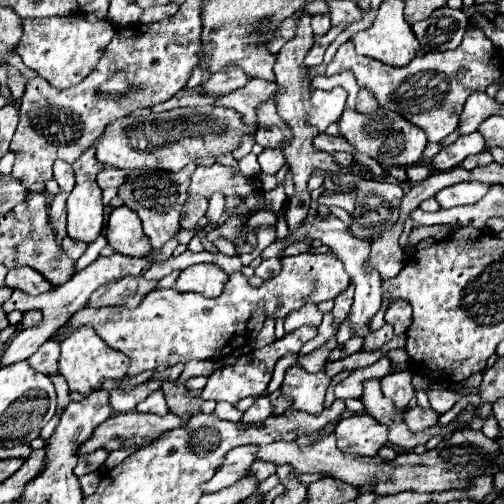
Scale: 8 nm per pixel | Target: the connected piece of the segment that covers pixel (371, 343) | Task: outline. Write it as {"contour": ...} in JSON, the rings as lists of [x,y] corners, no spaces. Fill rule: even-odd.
{"contour":[[[386,324],[384,328],[380,328],[380,330],[372,332],[370,336],[366,336],[366,340],[364,340],[364,350],[366,350],[366,352],[376,352],[376,350],[380,350],[386,342],[390,342],[390,338],[392,338],[392,326]]]}

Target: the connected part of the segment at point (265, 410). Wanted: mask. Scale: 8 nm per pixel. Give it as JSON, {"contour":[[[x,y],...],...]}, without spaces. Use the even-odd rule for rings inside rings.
{"contour":[[[258,398],[258,402],[244,412],[242,422],[258,424],[258,422],[264,422],[268,416],[272,416],[272,412],[274,412],[274,406],[272,406],[270,398]]]}

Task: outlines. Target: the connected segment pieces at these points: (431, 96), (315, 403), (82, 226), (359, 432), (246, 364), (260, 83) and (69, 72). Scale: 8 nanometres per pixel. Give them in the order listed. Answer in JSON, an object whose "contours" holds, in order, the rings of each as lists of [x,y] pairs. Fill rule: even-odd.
{"contours":[[[[468,26],[462,44],[456,50],[428,52],[424,56],[416,56],[408,66],[402,68],[386,66],[374,58],[360,56],[356,54],[354,44],[346,42],[338,48],[336,56],[328,64],[326,76],[332,76],[340,70],[352,70],[356,74],[358,86],[372,90],[382,108],[394,110],[422,128],[428,136],[428,142],[440,142],[456,130],[466,98],[474,90],[484,92],[486,86],[501,76],[500,70],[503,68],[500,63],[503,63],[501,50],[484,36],[482,30]]],[[[292,366],[286,372],[284,384],[282,384],[282,394],[294,400],[292,410],[300,410],[300,412],[318,416],[318,412],[322,412],[322,408],[324,408],[324,394],[326,394],[330,382],[332,382],[332,378],[326,376],[324,370],[310,374],[298,366]]],[[[90,146],[72,168],[76,186],[68,196],[68,236],[72,240],[92,242],[100,236],[104,224],[102,190],[96,184],[96,176],[104,166],[98,164],[94,146]]],[[[356,414],[340,420],[334,434],[340,450],[352,448],[358,456],[376,456],[378,450],[388,442],[388,428],[378,424],[368,414]]],[[[304,326],[304,328],[298,328],[290,334],[286,334],[282,340],[276,340],[260,350],[252,350],[250,354],[244,354],[238,358],[238,362],[234,366],[224,366],[224,368],[218,368],[212,376],[208,376],[208,384],[204,386],[200,398],[202,400],[216,400],[216,402],[230,402],[230,404],[236,404],[238,400],[246,398],[246,396],[258,396],[262,394],[266,388],[268,388],[268,382],[272,378],[272,372],[274,372],[274,366],[276,362],[286,356],[286,354],[298,354],[302,344],[308,342],[310,338],[316,336],[316,328],[312,326]]],[[[252,78],[248,80],[248,84],[244,88],[238,88],[230,94],[224,94],[218,98],[216,106],[224,106],[224,108],[232,108],[238,114],[242,114],[242,120],[250,126],[258,124],[258,114],[256,114],[256,106],[274,98],[278,94],[278,86],[274,82],[266,82],[266,80],[258,80]]],[[[80,14],[52,16],[52,18],[44,18],[44,20],[26,18],[24,20],[24,36],[22,36],[22,42],[16,52],[20,54],[22,62],[30,70],[38,72],[40,78],[50,82],[54,88],[64,90],[64,88],[70,88],[70,86],[82,82],[96,68],[98,60],[102,58],[106,46],[112,40],[114,32],[116,30],[108,20],[88,22]]]]}

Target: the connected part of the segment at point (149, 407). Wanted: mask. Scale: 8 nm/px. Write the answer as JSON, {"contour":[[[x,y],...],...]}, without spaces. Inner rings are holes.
{"contour":[[[158,390],[158,392],[152,392],[146,400],[142,400],[138,406],[136,406],[138,412],[150,412],[150,414],[158,414],[158,416],[166,416],[168,406],[166,406],[166,400],[164,400],[164,392]]]}

